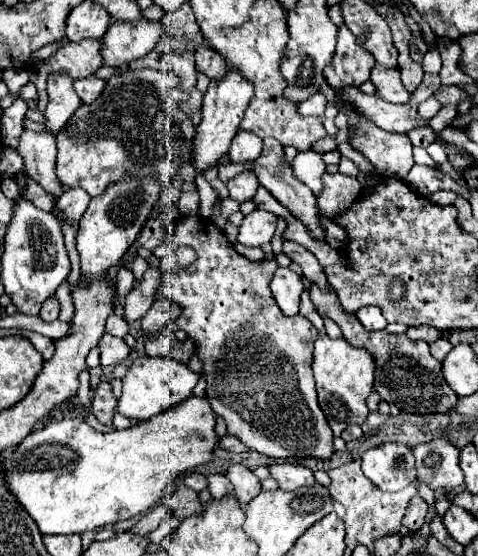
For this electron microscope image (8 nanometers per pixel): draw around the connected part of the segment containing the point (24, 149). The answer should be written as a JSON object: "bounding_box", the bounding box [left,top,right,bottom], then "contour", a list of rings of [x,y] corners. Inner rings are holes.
{"bounding_box":[18,129,64,213],"contour":[[[24,129],[18,153],[24,159],[24,171],[28,173],[28,177],[40,187],[44,187],[50,195],[54,195],[52,213],[60,213],[56,209],[56,201],[64,193],[64,189],[56,177],[56,139],[48,133]]]}

